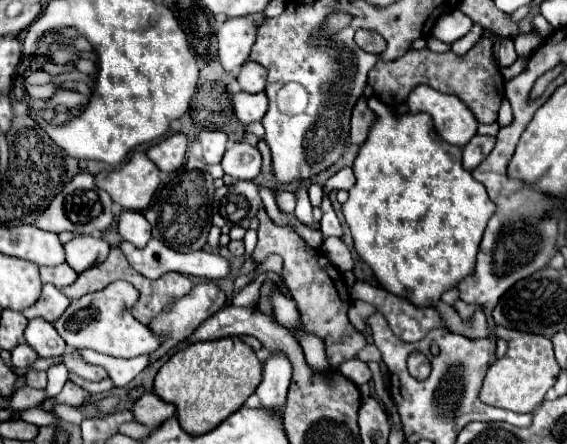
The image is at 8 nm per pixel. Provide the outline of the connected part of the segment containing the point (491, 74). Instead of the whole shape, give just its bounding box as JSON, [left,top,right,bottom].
[368,38,504,124]

